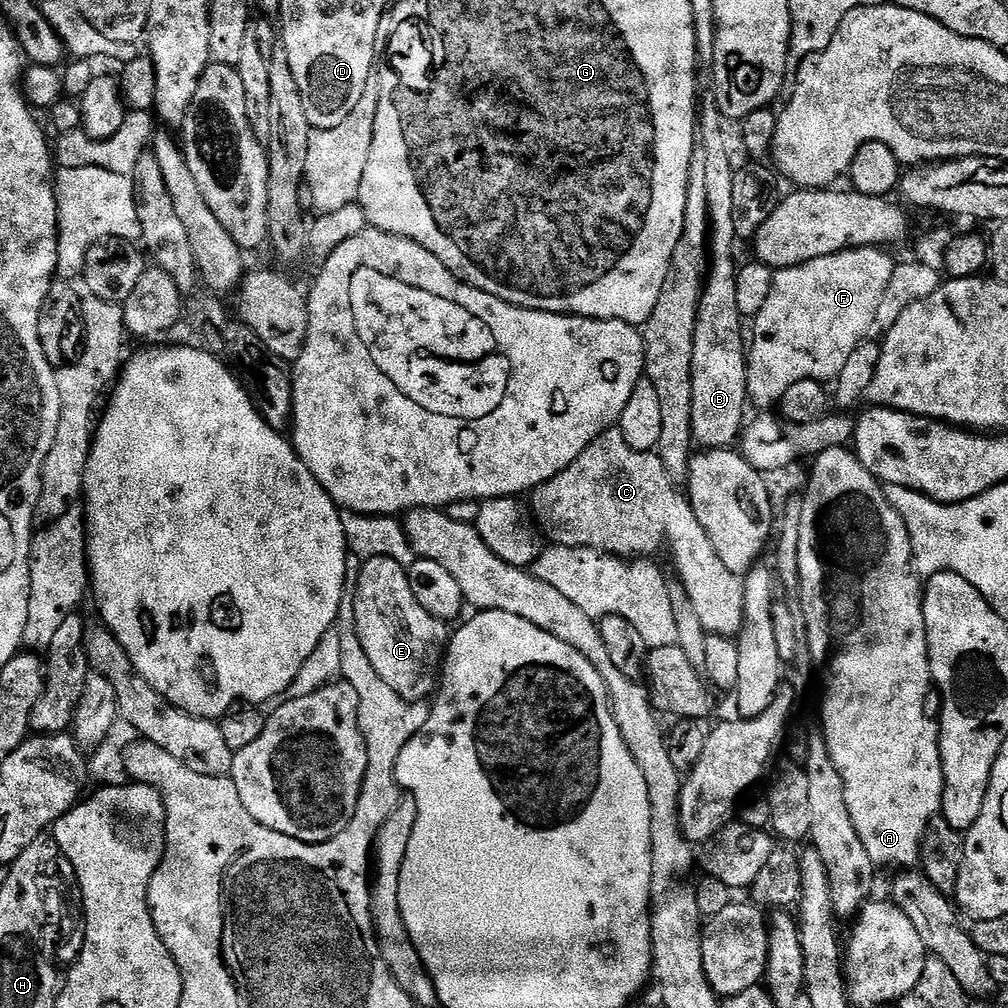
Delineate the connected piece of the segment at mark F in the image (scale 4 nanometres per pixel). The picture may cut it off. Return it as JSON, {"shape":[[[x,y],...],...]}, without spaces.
{"shape":[[[876,246],[854,248],[847,252],[839,252],[833,256],[823,256],[793,268],[781,268],[773,275],[770,298],[766,298],[766,306],[762,306],[760,313],[754,317],[753,324],[756,325],[752,328],[752,336],[750,332],[750,343],[746,348],[748,357],[748,398],[753,405],[757,404],[758,407],[764,408],[760,410],[772,410],[779,405],[782,394],[786,394],[786,390],[790,390],[790,386],[794,386],[796,382],[802,382],[803,380],[835,381],[837,374],[842,370],[842,366],[846,366],[846,358],[850,358],[850,354],[854,354],[854,350],[858,345],[863,344],[869,333],[873,331],[875,315],[878,314],[879,303],[882,302],[883,294],[891,282],[894,267],[894,260],[891,260],[884,252],[887,251]]]}

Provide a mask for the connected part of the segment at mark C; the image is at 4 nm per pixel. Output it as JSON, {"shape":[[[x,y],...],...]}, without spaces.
{"shape":[[[609,430],[601,434],[598,439],[590,446],[586,446],[586,450],[582,450],[582,454],[578,454],[578,458],[574,458],[574,462],[570,462],[570,466],[566,470],[559,472],[554,478],[547,480],[542,486],[532,489],[530,499],[532,499],[531,515],[536,515],[535,523],[538,525],[539,531],[549,536],[553,545],[570,548],[592,548],[594,551],[607,553],[609,556],[621,558],[652,558],[654,554],[663,546],[664,540],[668,543],[668,548],[672,551],[672,564],[676,567],[678,575],[678,583],[686,590],[686,594],[690,600],[690,606],[694,608],[694,614],[698,616],[698,622],[704,627],[705,633],[713,636],[724,636],[732,638],[740,631],[740,627],[744,624],[744,590],[741,581],[732,575],[730,570],[726,570],[726,566],[722,566],[722,562],[718,558],[718,554],[714,554],[712,543],[706,538],[706,534],[702,530],[702,526],[698,522],[698,518],[692,512],[692,505],[688,503],[683,495],[676,493],[677,485],[666,474],[666,468],[662,466],[662,458],[655,451],[636,452],[624,440],[619,430]]]}

